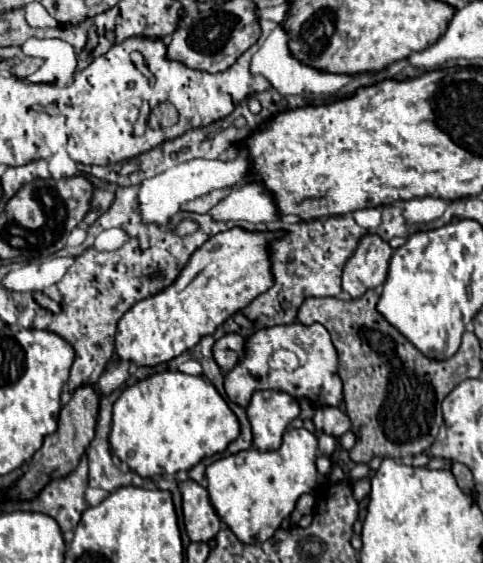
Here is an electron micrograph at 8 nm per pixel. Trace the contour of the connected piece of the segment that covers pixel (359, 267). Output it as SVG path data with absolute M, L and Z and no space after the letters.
M364 235L354 255L344 265L342 289L350 297L362 297L368 289L384 283L388 275L388 261L392 257L390 245L378 235Z

